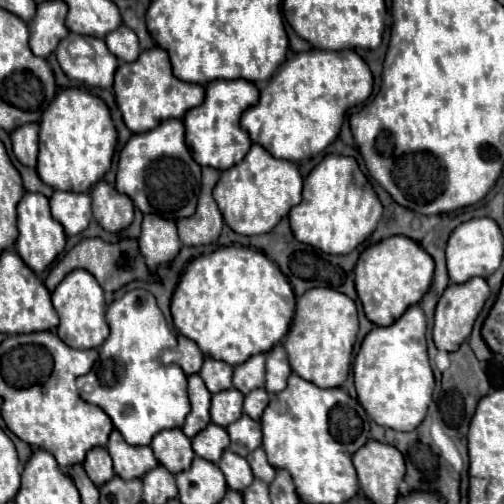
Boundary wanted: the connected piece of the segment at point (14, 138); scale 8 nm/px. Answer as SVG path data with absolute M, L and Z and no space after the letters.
M23 124L17 130L11 132L11 142L13 142L13 154L15 158L25 164L25 166L35 166L37 164L37 134L39 134L39 124Z

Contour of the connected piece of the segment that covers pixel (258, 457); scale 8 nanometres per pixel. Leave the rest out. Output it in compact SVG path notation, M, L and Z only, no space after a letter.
M255 448L255 450L247 456L247 462L251 464L251 470L253 470L255 478L261 478L261 480L267 482L267 484L275 478L275 468L269 464L263 448Z

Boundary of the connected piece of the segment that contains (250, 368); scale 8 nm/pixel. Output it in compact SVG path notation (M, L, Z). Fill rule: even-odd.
M255 354L243 364L233 368L233 386L249 394L255 388L261 388L265 384L265 354Z

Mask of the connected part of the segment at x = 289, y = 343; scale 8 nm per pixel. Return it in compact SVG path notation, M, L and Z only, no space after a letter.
M311 288L311 292L297 298L293 324L283 340L293 372L319 388L341 386L349 374L357 330L357 306L349 296L343 296L343 292L335 292L333 288Z

